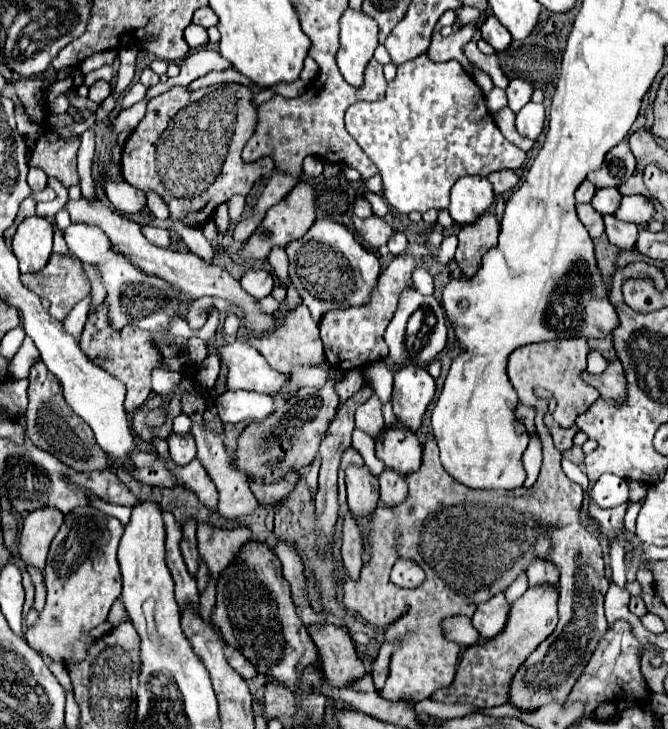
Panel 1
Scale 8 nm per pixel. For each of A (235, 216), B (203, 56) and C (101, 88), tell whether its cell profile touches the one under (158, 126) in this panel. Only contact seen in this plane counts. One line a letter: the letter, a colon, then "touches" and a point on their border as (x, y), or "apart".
A: touches (237, 194)
B: touches (167, 90)
C: apart

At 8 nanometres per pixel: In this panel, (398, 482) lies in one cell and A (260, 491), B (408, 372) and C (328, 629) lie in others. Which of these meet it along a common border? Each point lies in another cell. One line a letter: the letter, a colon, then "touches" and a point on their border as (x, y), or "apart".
A: apart
B: apart
C: apart

